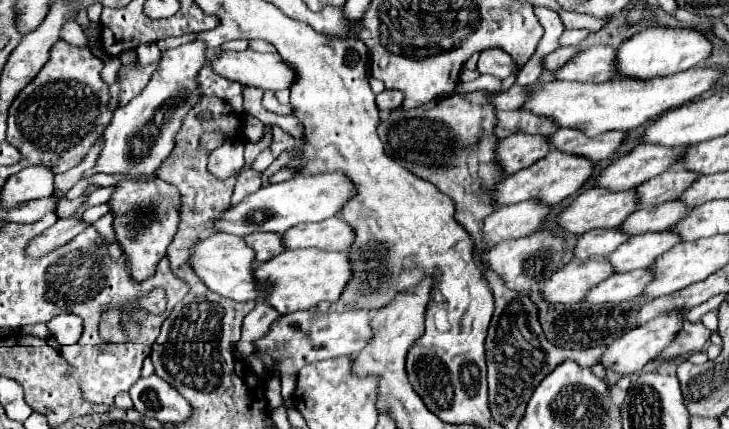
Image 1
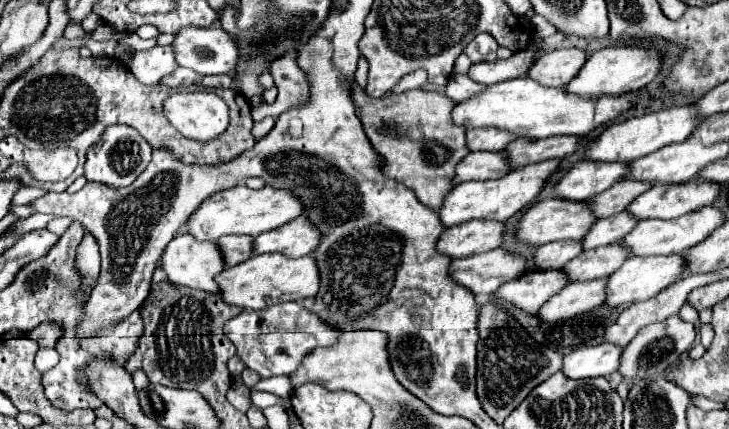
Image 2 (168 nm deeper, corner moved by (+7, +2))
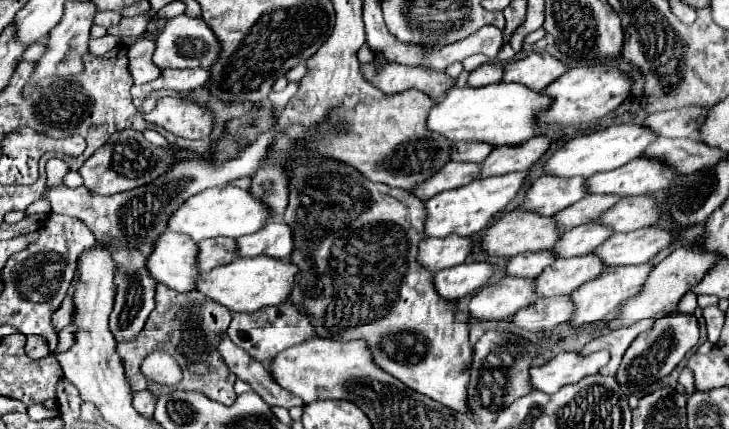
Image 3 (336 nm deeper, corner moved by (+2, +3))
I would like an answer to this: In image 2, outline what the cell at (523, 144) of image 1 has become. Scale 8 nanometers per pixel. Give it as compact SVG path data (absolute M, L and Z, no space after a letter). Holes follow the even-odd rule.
M476 151L468 153L458 165L456 165L456 175L454 175L454 185L462 181L472 181L472 179L498 179L506 175L510 169L506 165L506 157L502 151Z

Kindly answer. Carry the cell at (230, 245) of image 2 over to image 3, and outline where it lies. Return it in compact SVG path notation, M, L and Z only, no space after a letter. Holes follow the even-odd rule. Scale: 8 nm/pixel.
M219 236L213 240L203 240L199 244L199 270L201 272L209 272L237 258L239 258L239 248L237 248L237 240L233 238Z

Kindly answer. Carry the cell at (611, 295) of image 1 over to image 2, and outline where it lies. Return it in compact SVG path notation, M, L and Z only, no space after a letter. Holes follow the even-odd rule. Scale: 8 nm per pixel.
M606 279L570 283L564 289L560 289L560 293L556 293L550 301L546 301L546 305L538 309L536 317L542 323L552 325L556 321L566 321L576 315L588 313L604 303L604 289Z

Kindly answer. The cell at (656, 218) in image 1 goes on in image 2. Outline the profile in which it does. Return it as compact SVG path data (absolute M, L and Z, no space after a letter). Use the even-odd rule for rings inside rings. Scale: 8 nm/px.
M626 211L606 217L606 219L598 219L592 229L582 237L582 245L584 251L590 249L598 249L604 245L612 245L616 241L620 241L626 233L632 231L632 227L636 225L636 219L632 215L628 215Z

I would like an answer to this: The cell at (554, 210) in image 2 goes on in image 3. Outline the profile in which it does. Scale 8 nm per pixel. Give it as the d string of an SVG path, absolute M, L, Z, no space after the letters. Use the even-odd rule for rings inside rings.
M513 210L503 214L493 226L489 226L489 230L483 234L483 248L489 254L495 256L517 256L523 252L537 252L543 248L553 248L559 238L563 236L563 230L557 226L553 216L543 216L537 212L525 212L525 210Z

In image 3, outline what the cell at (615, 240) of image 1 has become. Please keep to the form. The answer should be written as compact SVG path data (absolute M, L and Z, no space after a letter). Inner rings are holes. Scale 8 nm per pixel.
M551 250L541 252L525 252L517 254L509 260L507 274L509 276L521 276L521 278L535 278L539 276L547 266L551 266L557 260L557 256Z

